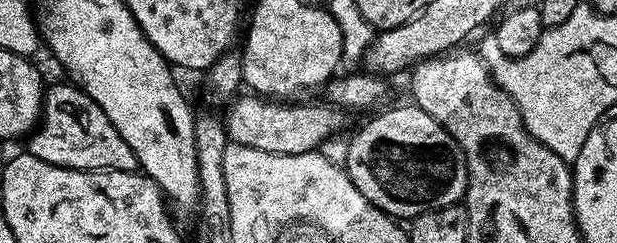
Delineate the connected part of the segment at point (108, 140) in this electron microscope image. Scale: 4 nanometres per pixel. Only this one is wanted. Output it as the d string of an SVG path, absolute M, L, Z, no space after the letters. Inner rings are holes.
M55 83L52 87L50 84L46 88L43 113L26 140L26 154L74 171L138 172L140 165L137 157L133 149L129 149L125 137L113 129L113 121L105 117L102 109L83 92L82 87L67 83Z

